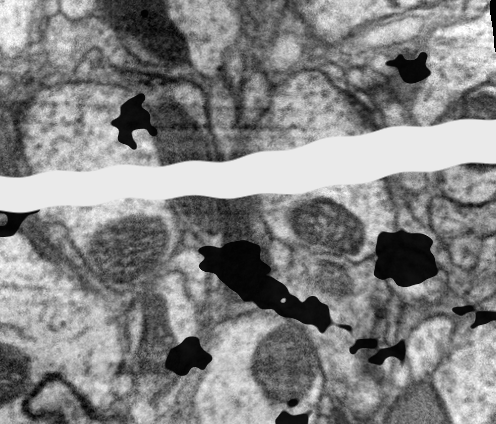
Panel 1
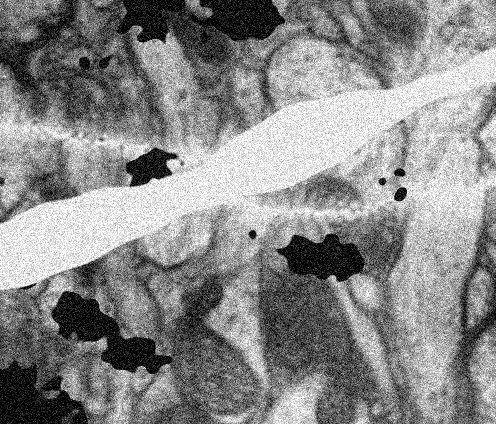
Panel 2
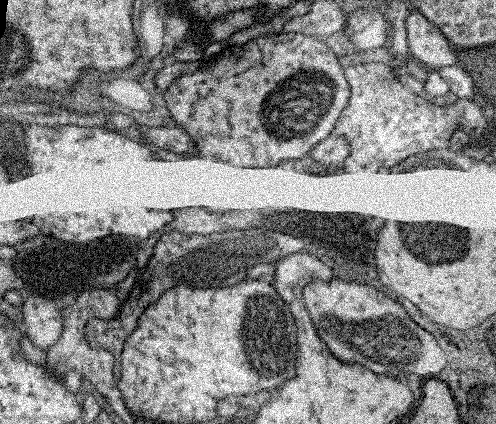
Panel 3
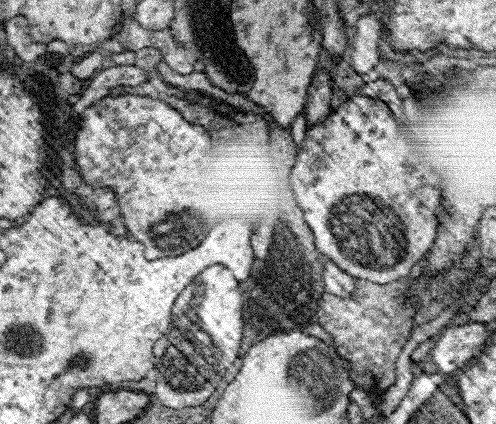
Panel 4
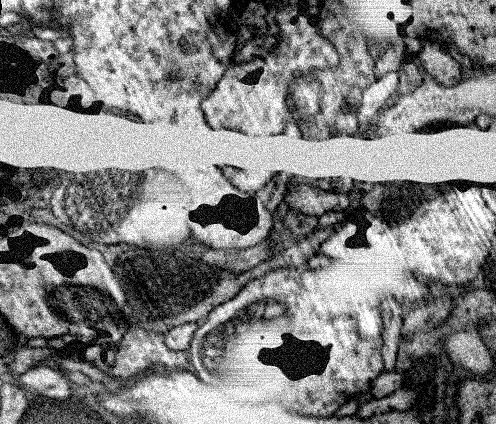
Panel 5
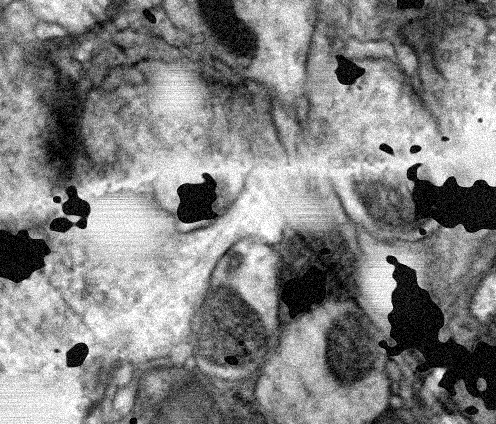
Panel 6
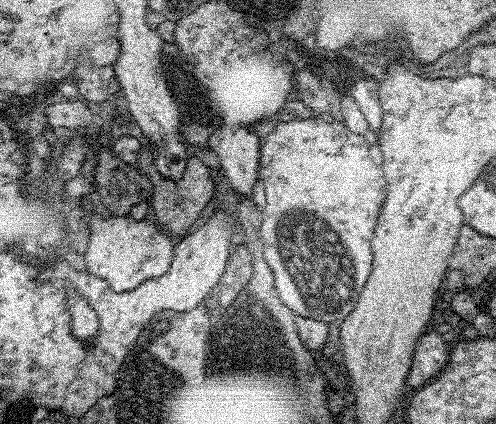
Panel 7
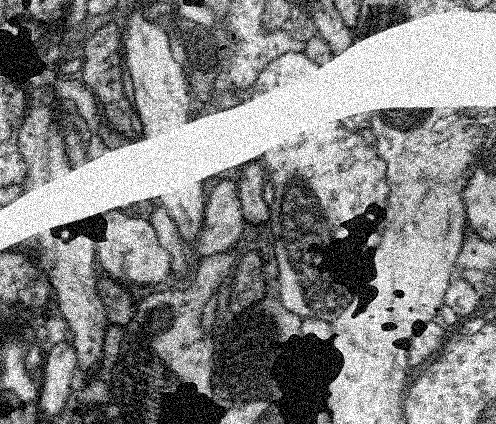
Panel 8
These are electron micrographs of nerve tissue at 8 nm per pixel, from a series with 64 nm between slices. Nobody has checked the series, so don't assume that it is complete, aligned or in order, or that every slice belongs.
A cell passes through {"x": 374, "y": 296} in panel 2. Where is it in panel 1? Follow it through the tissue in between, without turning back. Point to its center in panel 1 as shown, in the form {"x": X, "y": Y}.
{"x": 281, "y": 254}

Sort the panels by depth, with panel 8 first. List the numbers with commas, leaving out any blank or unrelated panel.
8, 2, 7, 5, 6, 4, 3, 1

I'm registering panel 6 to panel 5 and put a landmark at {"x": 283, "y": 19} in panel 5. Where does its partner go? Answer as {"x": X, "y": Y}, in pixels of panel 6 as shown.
{"x": 99, "y": 151}

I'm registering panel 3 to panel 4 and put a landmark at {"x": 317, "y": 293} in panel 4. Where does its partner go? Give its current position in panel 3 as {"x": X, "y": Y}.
{"x": 350, "y": 168}

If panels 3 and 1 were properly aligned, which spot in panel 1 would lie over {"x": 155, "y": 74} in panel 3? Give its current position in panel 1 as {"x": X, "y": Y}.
{"x": 321, "y": 56}

